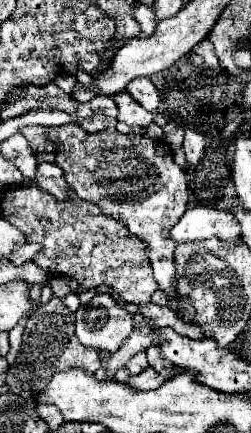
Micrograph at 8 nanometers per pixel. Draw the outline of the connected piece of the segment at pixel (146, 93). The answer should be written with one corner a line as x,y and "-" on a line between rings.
147,77
133,79
125,91
127,91
137,103
141,103
141,105
143,105
145,109
149,109
149,111
155,111
157,105
159,105
159,91
155,89
153,81
147,79

